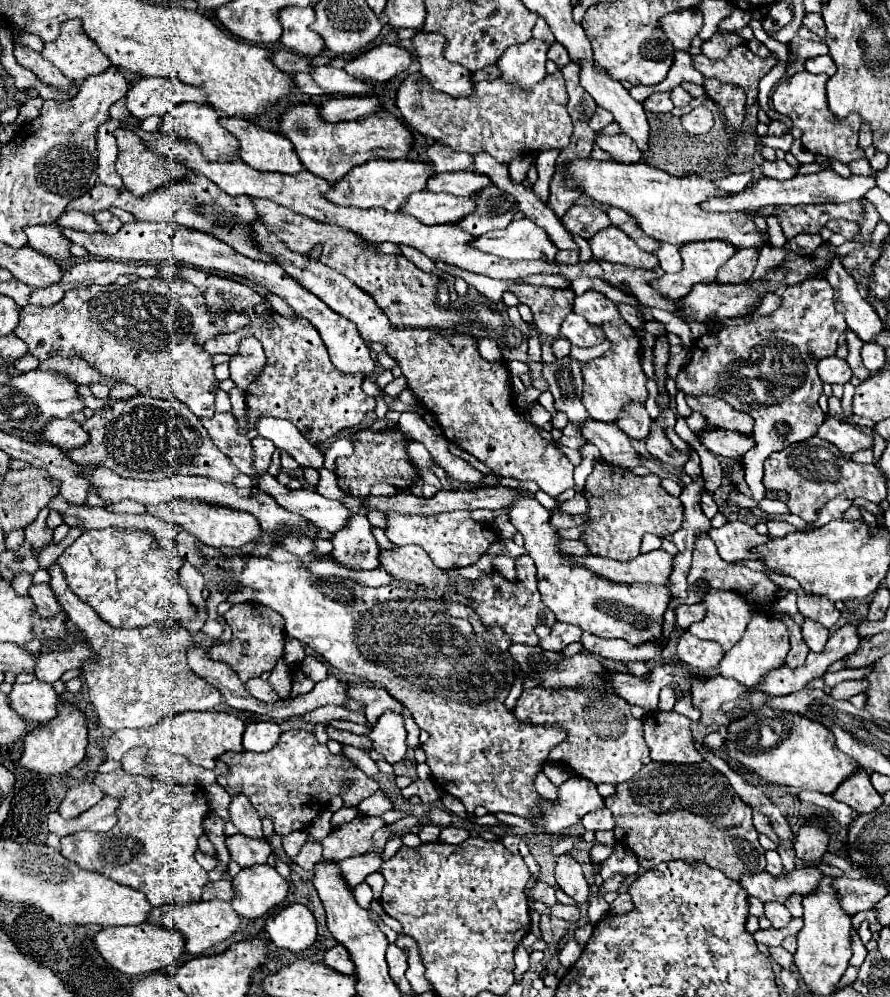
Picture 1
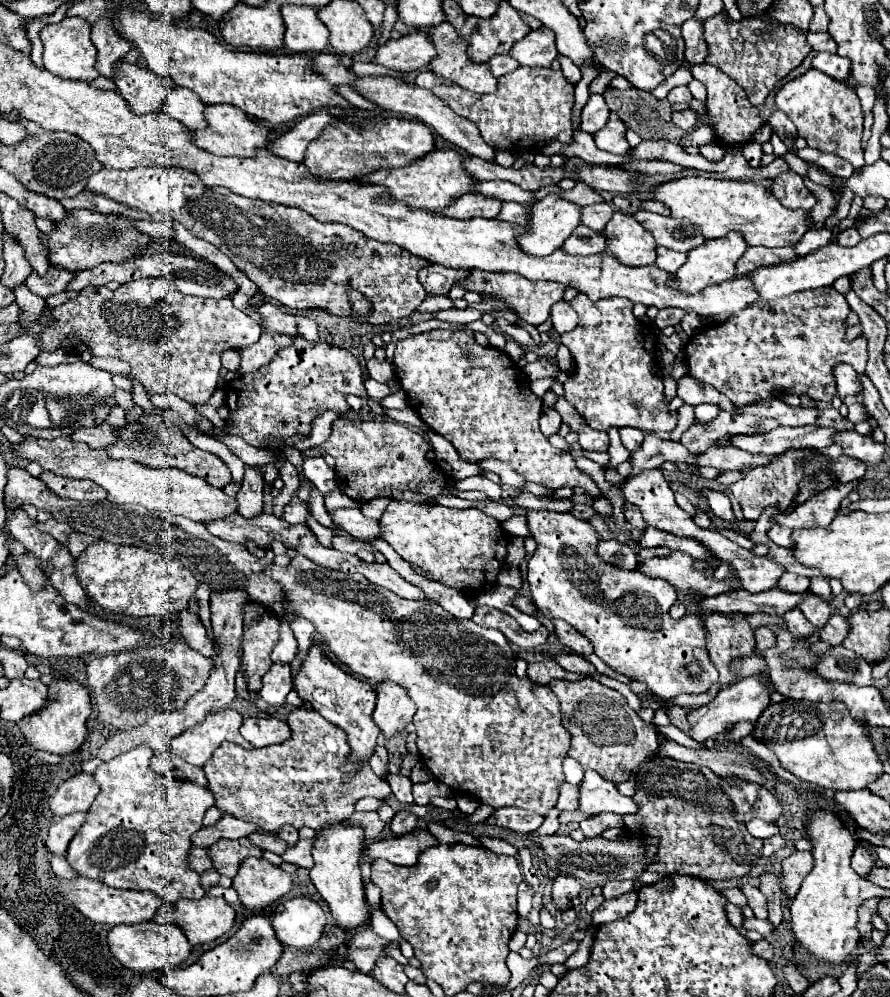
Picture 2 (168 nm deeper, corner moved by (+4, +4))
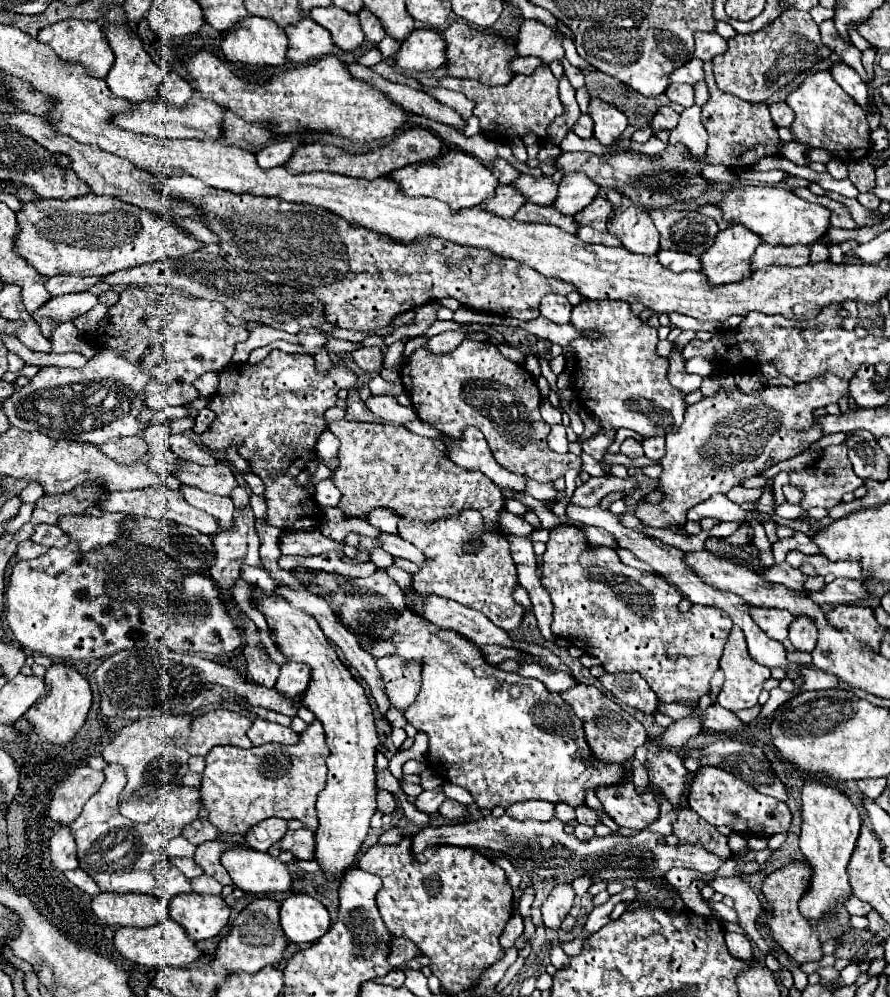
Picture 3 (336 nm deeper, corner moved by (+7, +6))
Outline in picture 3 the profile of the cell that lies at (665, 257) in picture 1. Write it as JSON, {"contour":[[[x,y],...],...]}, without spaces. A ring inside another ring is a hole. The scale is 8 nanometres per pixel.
{"contour":[[[661,250],[657,254],[659,262],[671,272],[685,272],[685,270],[701,270],[701,258],[693,254],[681,254],[675,250]]]}

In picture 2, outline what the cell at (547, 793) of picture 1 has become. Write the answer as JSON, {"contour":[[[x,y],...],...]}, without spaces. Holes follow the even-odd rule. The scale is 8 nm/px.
{"contour":[[[562,782],[560,784],[560,796],[558,796],[556,808],[558,810],[570,810],[570,812],[574,812],[576,810],[576,804],[578,804],[576,788],[572,784],[568,784],[568,782]]]}

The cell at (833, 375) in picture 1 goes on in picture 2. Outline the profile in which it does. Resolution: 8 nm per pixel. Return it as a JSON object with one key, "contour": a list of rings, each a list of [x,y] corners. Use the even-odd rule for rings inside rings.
{"contour":[[[848,364],[834,366],[834,380],[836,380],[836,392],[840,398],[844,398],[848,394],[858,394],[862,390],[856,370]]]}

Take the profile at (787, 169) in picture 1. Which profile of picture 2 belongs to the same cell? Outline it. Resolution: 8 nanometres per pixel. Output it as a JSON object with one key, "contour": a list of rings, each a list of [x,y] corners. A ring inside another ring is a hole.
{"contour":[[[786,170],[774,178],[772,194],[790,210],[812,210],[816,204],[814,194],[804,186],[802,178],[794,170]]]}

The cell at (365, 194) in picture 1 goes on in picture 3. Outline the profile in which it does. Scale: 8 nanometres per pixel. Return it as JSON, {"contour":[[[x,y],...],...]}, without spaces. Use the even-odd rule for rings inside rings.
{"contour":[[[449,150],[437,162],[425,162],[425,164],[413,164],[405,166],[401,170],[395,170],[393,180],[401,184],[401,190],[409,196],[429,196],[445,202],[451,210],[461,210],[461,208],[473,208],[483,204],[485,200],[495,196],[495,188],[499,184],[497,176],[483,166],[475,156],[465,154],[461,150]]]}

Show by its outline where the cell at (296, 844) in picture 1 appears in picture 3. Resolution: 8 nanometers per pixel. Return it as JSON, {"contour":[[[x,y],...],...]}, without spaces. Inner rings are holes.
{"contour":[[[267,818],[263,822],[259,822],[257,826],[253,826],[245,838],[247,838],[247,844],[255,850],[261,850],[261,852],[267,852],[267,848],[281,840],[283,834],[287,832],[287,822],[281,820],[281,818]]]}

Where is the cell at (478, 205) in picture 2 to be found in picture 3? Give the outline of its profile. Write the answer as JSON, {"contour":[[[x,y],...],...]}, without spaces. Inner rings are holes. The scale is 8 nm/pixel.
{"contour":[[[499,184],[497,198],[493,198],[493,202],[485,202],[485,206],[481,206],[481,208],[485,208],[487,212],[493,212],[497,216],[503,216],[503,218],[513,218],[515,212],[523,204],[527,204],[527,198],[513,184],[509,184],[509,186]]]}

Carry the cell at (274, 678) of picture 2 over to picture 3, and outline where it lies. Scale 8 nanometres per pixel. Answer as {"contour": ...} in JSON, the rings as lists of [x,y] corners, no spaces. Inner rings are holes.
{"contour":[[[287,662],[285,666],[281,666],[281,676],[279,676],[275,688],[287,696],[297,696],[307,690],[309,682],[311,682],[309,666],[297,664],[297,662]]]}

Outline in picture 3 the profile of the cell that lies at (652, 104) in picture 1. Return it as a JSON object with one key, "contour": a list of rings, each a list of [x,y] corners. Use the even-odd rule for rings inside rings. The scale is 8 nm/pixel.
{"contour":[[[693,58],[685,66],[677,68],[671,74],[671,82],[687,82],[687,84],[697,84],[703,80],[703,60]]]}

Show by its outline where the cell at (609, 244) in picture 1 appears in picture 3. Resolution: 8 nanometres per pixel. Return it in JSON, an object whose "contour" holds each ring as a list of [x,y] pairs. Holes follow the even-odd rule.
{"contour":[[[627,206],[615,210],[607,230],[617,234],[623,246],[635,254],[655,256],[659,250],[659,232],[645,208]]]}

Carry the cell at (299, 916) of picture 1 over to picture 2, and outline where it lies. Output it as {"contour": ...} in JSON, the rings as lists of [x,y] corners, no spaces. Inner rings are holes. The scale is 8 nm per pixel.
{"contour":[[[292,898],[282,902],[274,916],[272,928],[284,946],[308,948],[312,946],[324,930],[326,916],[322,908],[308,898]]]}

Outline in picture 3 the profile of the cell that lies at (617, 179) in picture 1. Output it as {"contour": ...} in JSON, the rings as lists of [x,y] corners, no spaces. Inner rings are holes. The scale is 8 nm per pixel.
{"contour":[[[731,186],[725,200],[719,204],[723,218],[735,220],[761,236],[763,242],[775,244],[813,244],[831,228],[831,212],[825,206],[811,204],[785,188],[777,186]]]}

